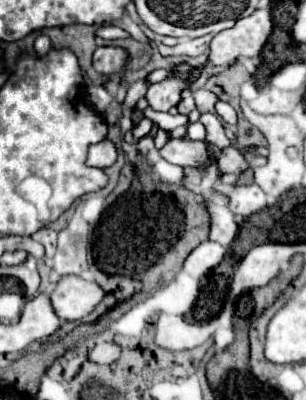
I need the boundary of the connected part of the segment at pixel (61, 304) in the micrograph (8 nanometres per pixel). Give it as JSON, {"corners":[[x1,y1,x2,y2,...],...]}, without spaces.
{"corners":[[63,276,51,292,51,304,61,320,81,320,103,300,103,288,97,282,79,276]]}

